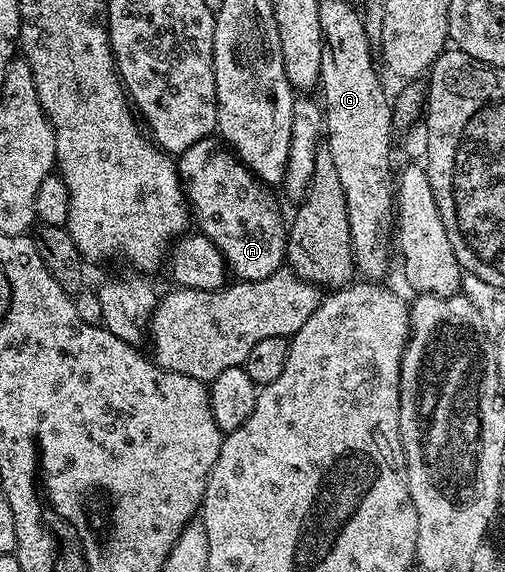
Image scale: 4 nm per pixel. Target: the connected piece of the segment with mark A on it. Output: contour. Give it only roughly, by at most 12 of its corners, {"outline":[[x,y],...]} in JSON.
{"outline":[[227,144],[179,154],[195,228],[236,281],[282,268],[275,192]]}

